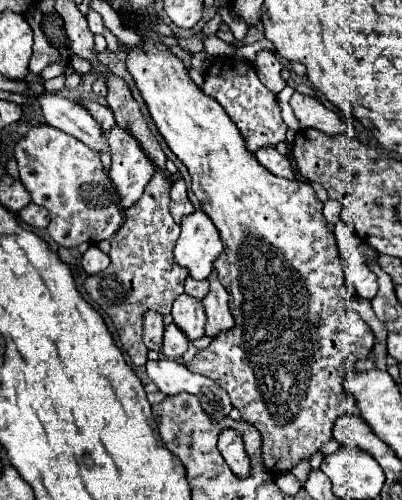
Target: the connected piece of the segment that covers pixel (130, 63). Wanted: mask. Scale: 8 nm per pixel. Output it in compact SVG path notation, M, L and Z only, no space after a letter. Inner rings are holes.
M140 30L144 34L144 50L136 50L136 48L128 48L128 60L126 60L126 66L128 66L128 72L132 74L148 110L150 110L150 116L154 118L156 126L158 126L158 132L162 134L162 138L166 140L168 148L182 160L182 164L188 168L190 172L190 178L192 178L192 192L194 196L198 198L202 210L206 212L206 216L210 216L210 220L214 222L214 226L218 228L220 232L220 238L222 238L222 244L224 244L224 250L222 250L222 256L218 256L218 262L214 262L214 268L218 270L218 278L222 282L222 286L226 288L226 292L230 294L230 314L234 316L234 328L226 330L226 332L220 332L212 344L204 350L200 350L188 364L186 368L190 372L196 372L196 374L202 374L206 378L212 378L214 382L218 382L230 396L232 400L232 406L238 408L242 420L254 424L262 436L262 454L264 454L264 464L270 472L274 474L282 474L282 472L288 472L292 470L302 458L310 458L316 450L320 450L320 446L324 442L328 442L332 438L332 426L336 422L336 418L340 418L344 412L352 412L354 410L354 400L350 396L346 396L348 392L344 390L344 376L346 376L346 366L344 366L344 360L364 360L368 358L368 354L372 352L372 346L374 346L374 334L372 330L360 320L360 316L356 312L350 312L350 308L346 308L346 304L350 304L350 296L354 296L354 292L350 292L350 288L346 288L344 284L344 270L342 270L342 256L340 256L340 250L338 250L338 242L336 242L336 236L326 228L326 220L322 216L322 202L318 200L318 196L314 194L312 186L302 182L302 180L286 180L286 178L276 178L274 174L266 172L266 168L262 168L256 160L256 156L244 148L244 138L242 134L238 132L238 128L234 126L234 122L228 118L228 114L222 110L222 106L206 96L188 76L184 64L180 58L176 58L170 48L166 48L164 44L160 44L156 38L160 36L158 32L152 32L152 30Z

